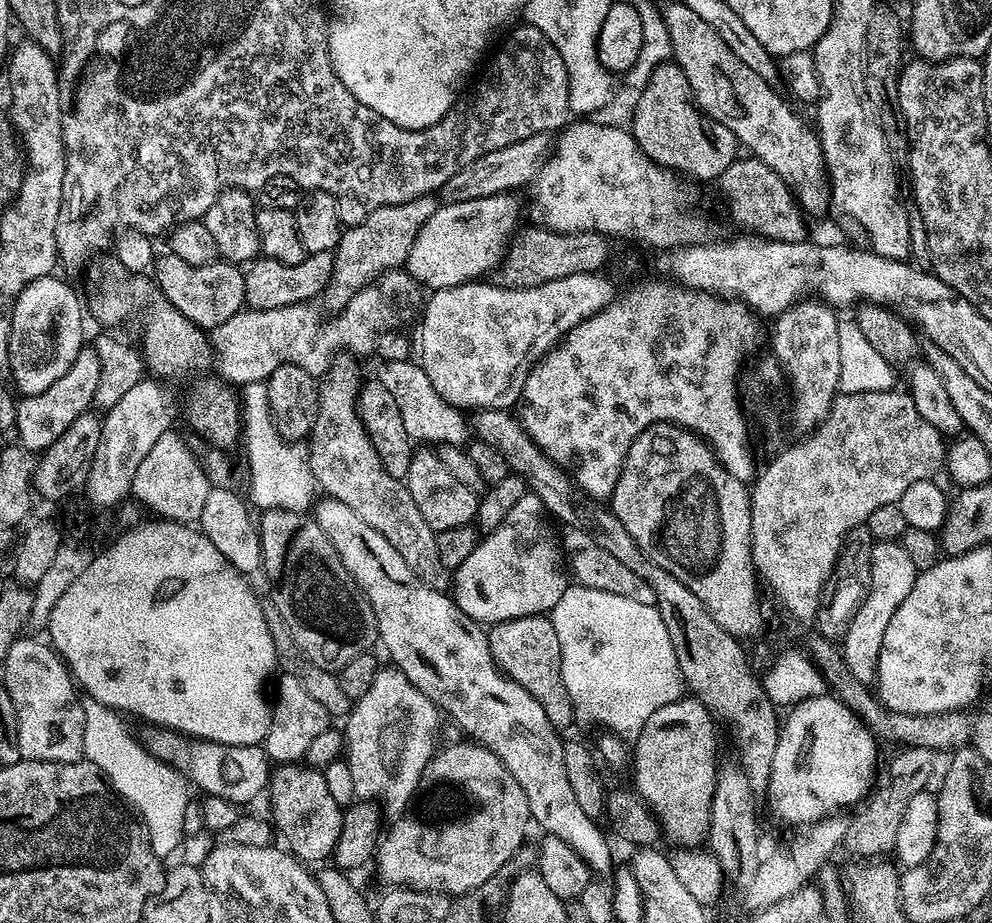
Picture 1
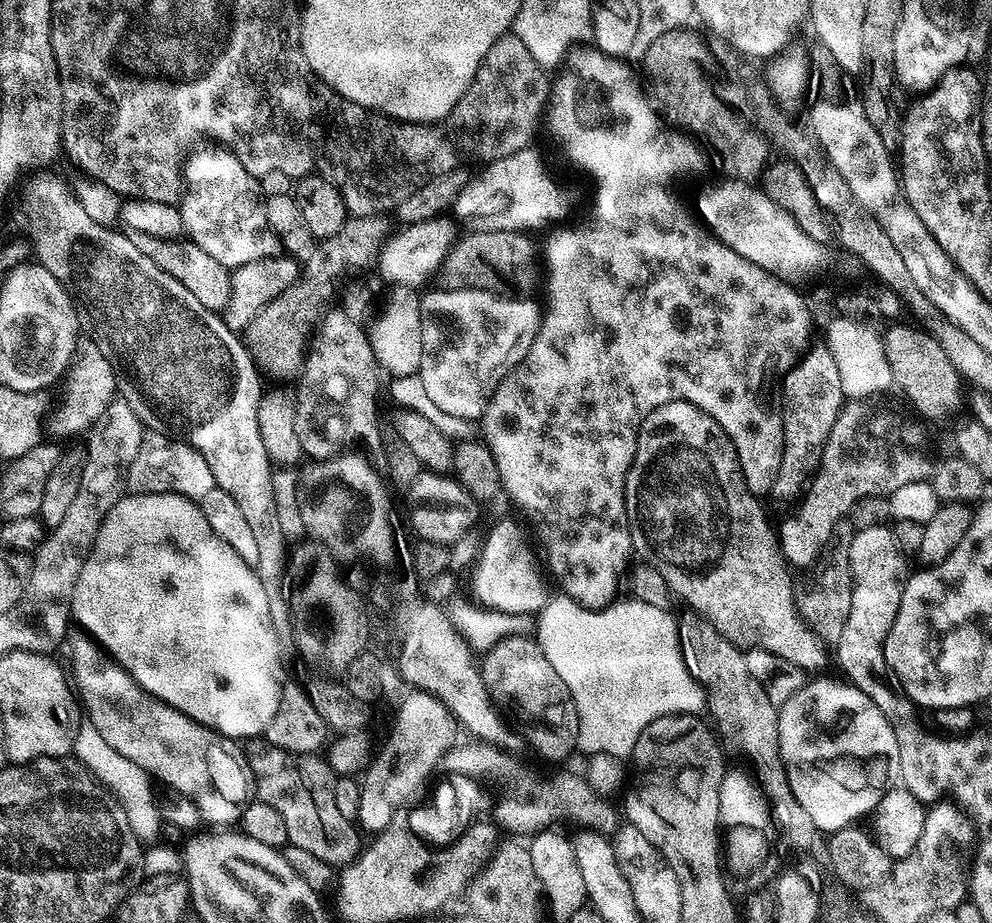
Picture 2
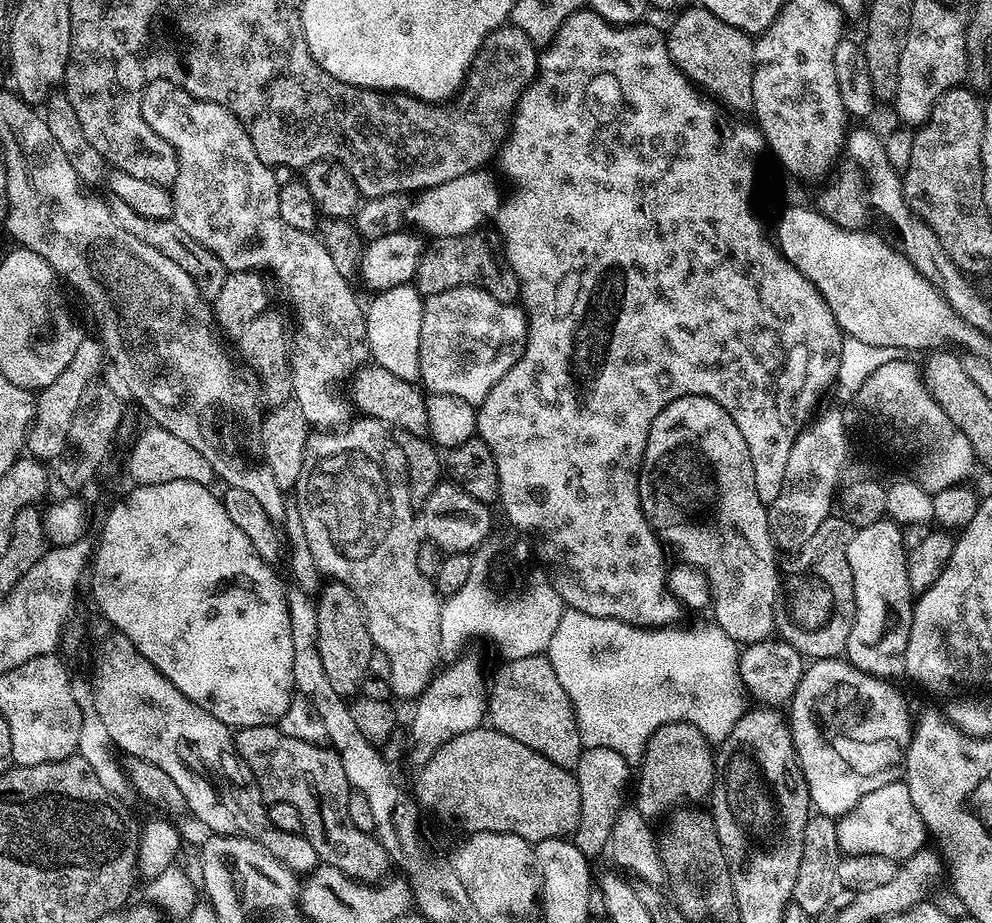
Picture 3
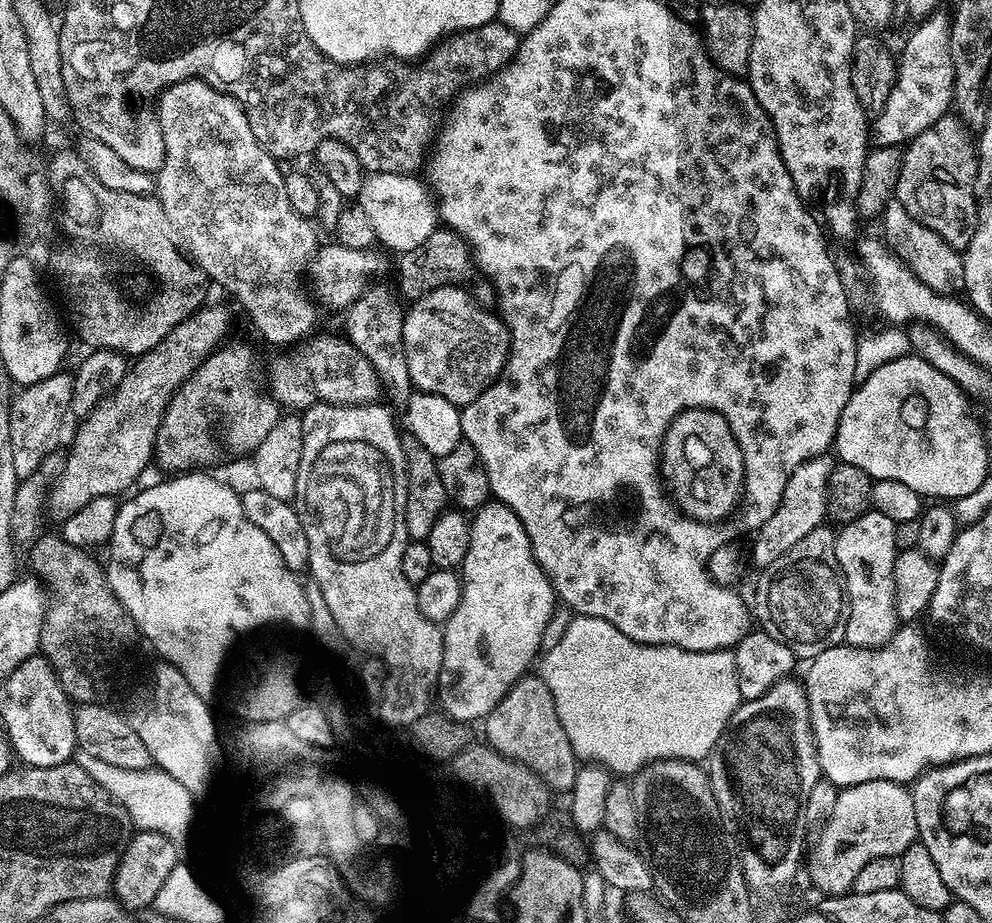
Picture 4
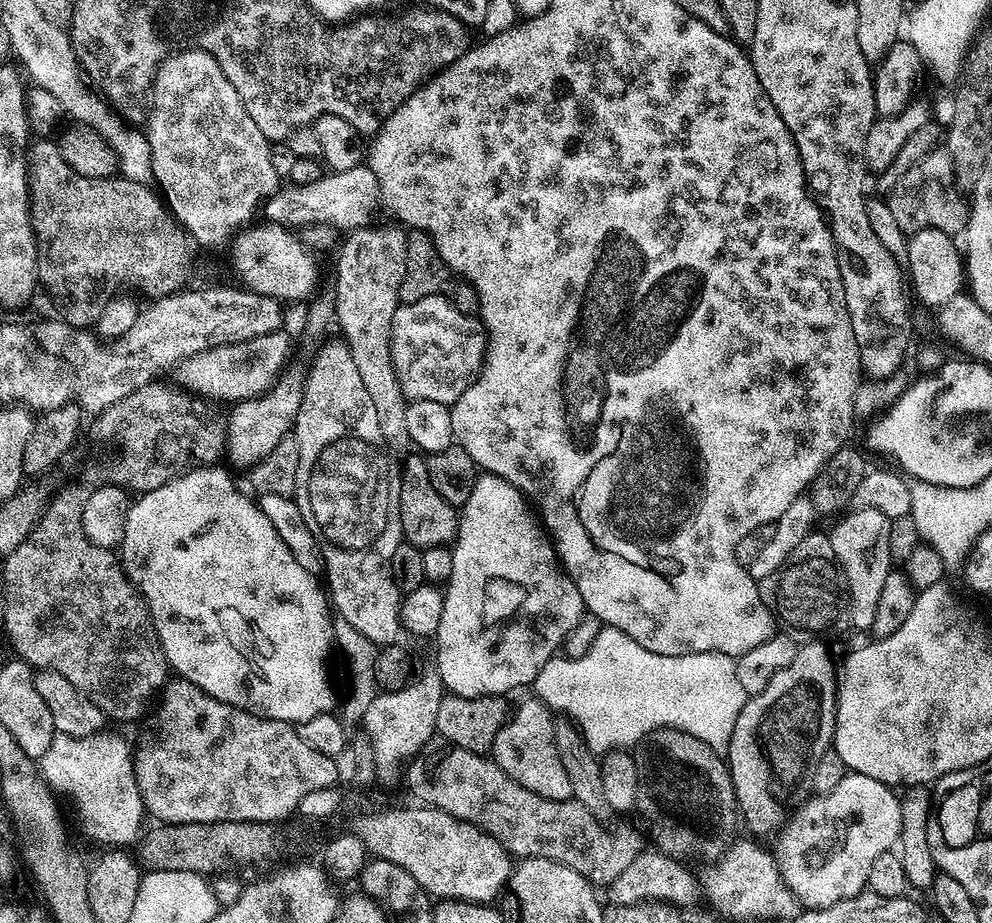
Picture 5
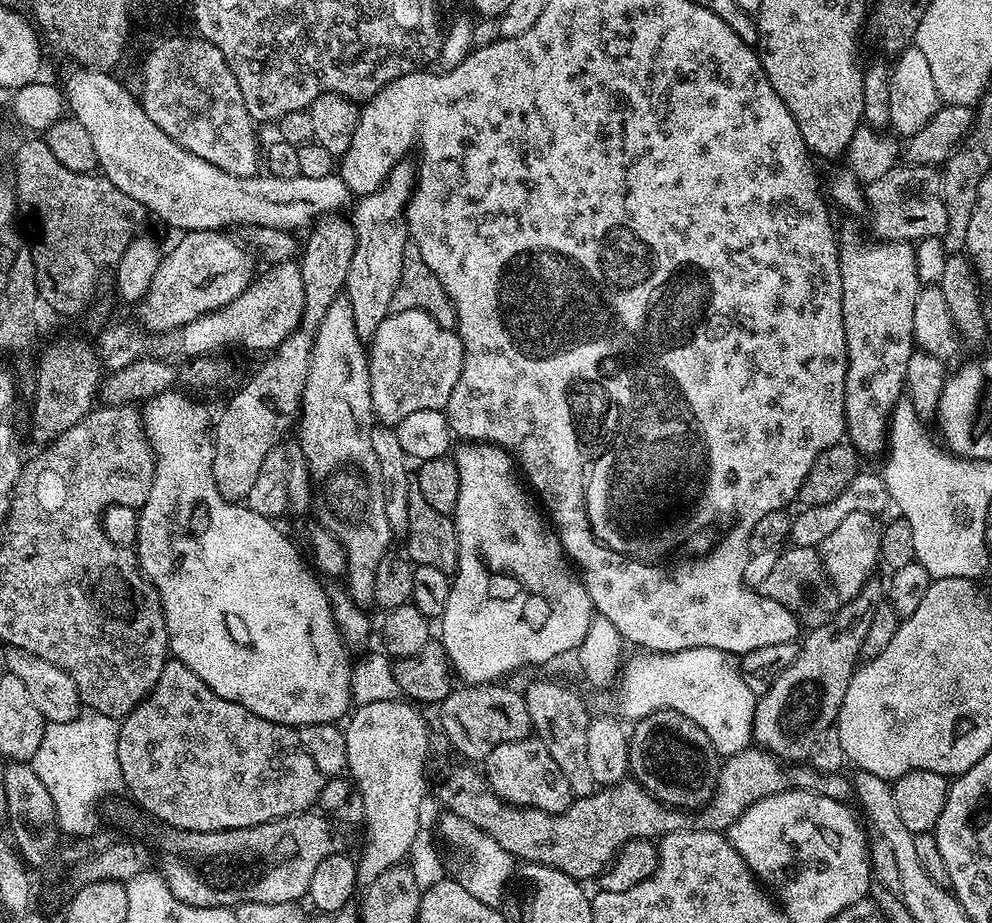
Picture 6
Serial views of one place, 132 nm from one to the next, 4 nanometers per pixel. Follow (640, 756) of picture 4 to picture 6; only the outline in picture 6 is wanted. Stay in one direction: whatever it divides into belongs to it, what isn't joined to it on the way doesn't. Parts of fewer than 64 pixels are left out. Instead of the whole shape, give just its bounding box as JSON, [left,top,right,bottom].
[618,648,757,758]

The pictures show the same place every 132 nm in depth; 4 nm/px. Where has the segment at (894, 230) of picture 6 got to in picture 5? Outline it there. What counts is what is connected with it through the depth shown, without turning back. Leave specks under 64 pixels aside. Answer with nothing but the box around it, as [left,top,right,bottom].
[886,146,970,237]

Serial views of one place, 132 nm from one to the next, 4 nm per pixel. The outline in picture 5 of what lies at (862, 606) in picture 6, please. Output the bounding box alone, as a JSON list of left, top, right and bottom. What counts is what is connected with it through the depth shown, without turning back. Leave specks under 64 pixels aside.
[726,644,838,833]

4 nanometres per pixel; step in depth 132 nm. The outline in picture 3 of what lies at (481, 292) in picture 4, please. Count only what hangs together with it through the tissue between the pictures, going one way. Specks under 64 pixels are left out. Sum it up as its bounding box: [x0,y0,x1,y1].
[414,230,520,304]

